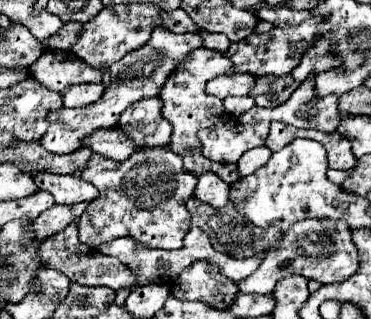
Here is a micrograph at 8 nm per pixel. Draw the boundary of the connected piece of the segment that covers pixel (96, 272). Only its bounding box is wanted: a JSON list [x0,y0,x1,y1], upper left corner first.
[37,223,135,291]

